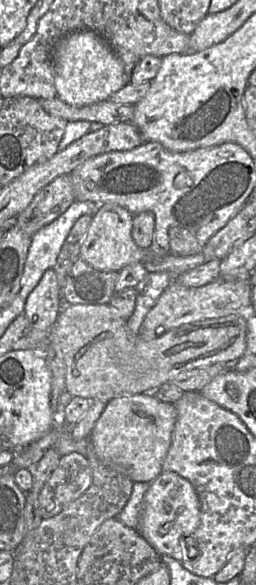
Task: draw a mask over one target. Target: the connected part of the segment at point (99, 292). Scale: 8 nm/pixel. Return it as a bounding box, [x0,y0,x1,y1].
[62,258,118,304]

